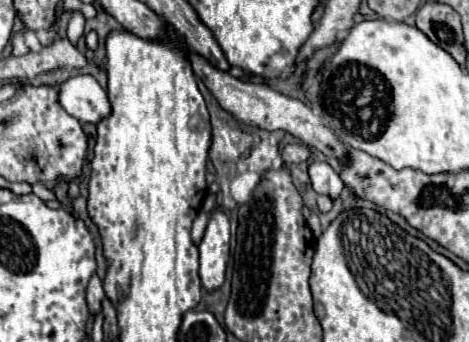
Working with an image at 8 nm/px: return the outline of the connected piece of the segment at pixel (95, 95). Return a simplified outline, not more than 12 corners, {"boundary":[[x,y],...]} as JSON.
{"boundary":[[92,75],[58,85],[64,111],[96,125],[112,111]]}

